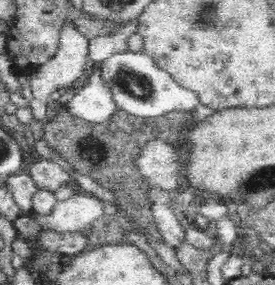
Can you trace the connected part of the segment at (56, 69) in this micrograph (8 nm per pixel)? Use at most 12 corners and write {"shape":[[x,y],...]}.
{"shape":[[63,20],[56,53],[35,74],[30,107],[47,121],[52,92],[84,74],[89,39]]}

